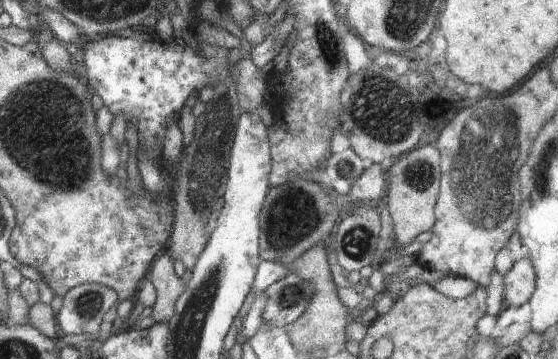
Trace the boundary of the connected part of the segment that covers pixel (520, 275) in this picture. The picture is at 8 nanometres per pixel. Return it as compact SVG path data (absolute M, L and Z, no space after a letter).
M529 257L514 262L504 276L504 298L506 306L521 306L530 298L536 287L536 270Z

